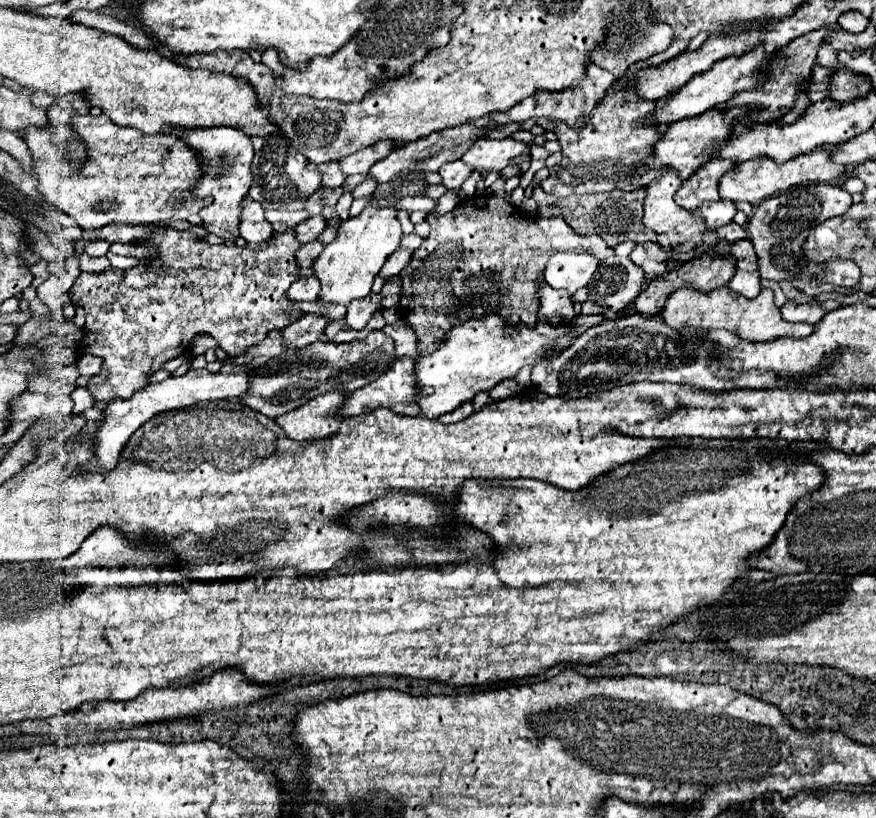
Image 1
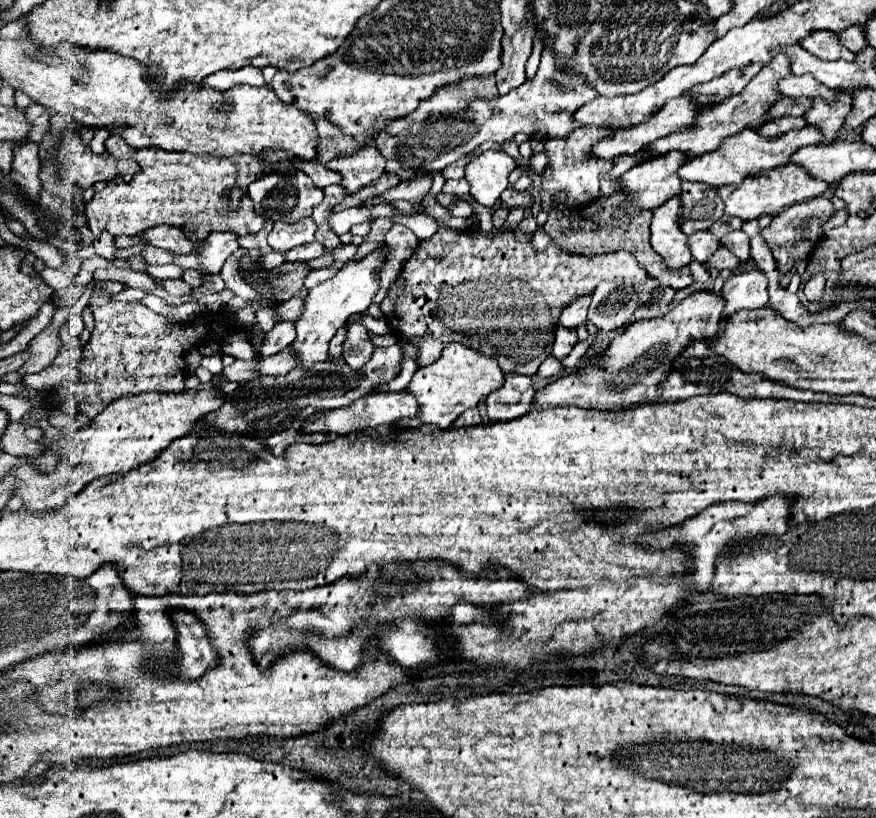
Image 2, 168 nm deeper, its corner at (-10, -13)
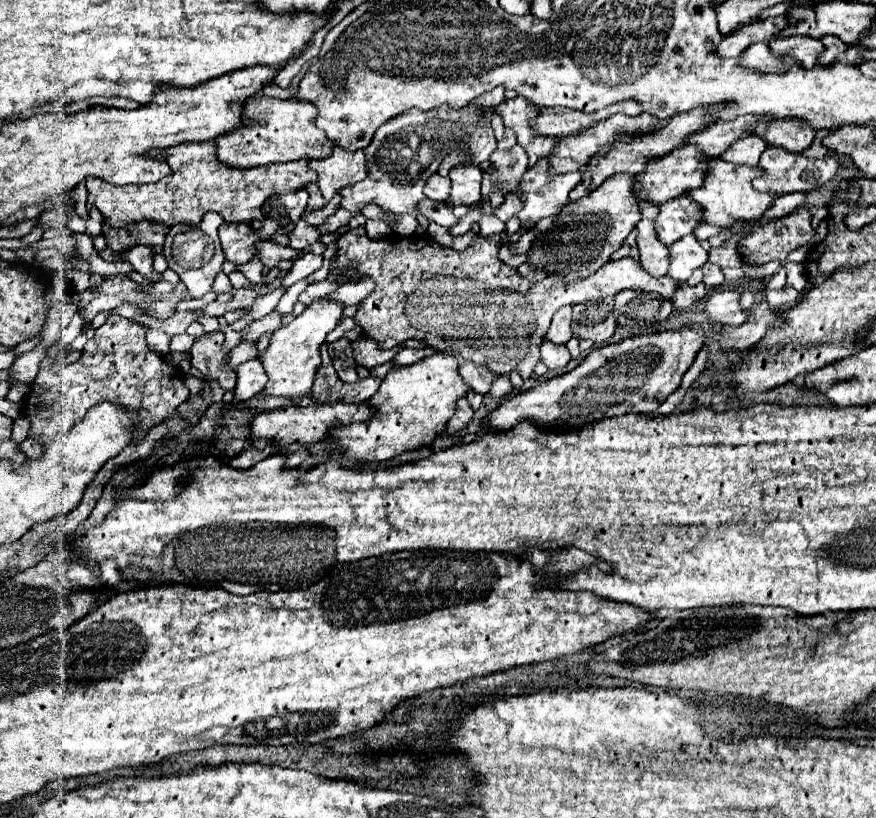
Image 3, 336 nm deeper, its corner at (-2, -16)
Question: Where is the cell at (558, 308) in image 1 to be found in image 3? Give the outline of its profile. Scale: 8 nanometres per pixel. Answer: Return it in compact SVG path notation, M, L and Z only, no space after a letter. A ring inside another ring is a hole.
M545 340L541 344L541 362L549 368L549 370L557 370L557 368L563 368L567 366L571 360L571 354L567 350L567 346L557 346L557 344L551 344L549 340Z

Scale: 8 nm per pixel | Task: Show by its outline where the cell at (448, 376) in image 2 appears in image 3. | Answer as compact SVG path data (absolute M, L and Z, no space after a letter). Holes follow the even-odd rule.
M433 354L411 366L395 366L383 380L379 392L367 400L375 414L361 424L331 428L327 440L335 444L355 464L385 462L403 452L416 450L433 442L453 416L455 400L465 396L469 386L457 372L457 360L449 354Z

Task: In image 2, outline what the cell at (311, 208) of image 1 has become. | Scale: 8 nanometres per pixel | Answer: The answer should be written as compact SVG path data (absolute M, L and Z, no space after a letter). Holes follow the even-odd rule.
M305 217L293 225L275 221L275 225L269 233L269 245L275 251L287 251L295 245L315 241L315 231L317 231L317 225L315 225L313 217Z

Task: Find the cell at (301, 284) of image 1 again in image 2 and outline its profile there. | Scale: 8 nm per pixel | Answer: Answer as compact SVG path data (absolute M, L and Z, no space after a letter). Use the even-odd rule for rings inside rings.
M291 297L289 301L277 305L277 313L283 321L297 321L303 315L303 305L305 305L303 297Z

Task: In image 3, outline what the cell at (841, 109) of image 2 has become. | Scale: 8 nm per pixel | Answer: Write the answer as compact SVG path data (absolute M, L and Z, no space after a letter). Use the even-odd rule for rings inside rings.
M775 120L775 122L759 122L747 128L749 134L755 134L767 142L767 146L783 148L787 152L801 152L811 146L815 132L811 132L809 124L803 120Z

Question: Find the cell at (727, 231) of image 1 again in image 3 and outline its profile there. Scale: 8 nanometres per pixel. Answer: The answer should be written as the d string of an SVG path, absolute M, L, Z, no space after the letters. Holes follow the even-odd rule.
M705 264L703 268L703 284L705 286L709 286L709 288L713 288L713 286L721 286L723 282L725 282L725 278L723 278L723 274L721 274L721 268L719 266L715 266L715 264Z

